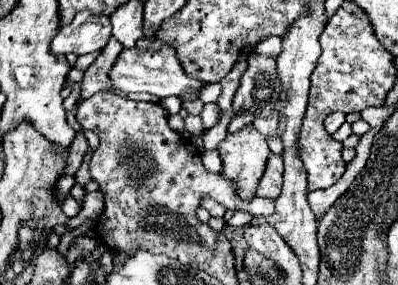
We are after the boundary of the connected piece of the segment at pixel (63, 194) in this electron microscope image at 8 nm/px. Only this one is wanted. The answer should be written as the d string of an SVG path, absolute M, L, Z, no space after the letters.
M64 175L59 178L59 180L56 183L56 199L59 203L62 203L62 201L64 201L64 199L66 199L68 195L70 195L70 191L74 185L74 175Z

